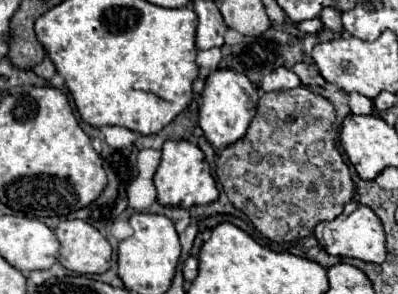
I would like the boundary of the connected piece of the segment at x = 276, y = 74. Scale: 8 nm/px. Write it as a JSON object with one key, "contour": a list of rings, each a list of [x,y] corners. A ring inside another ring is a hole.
{"contour":[[[276,68],[272,70],[270,74],[264,76],[262,84],[260,84],[260,90],[262,92],[272,92],[272,90],[288,90],[288,88],[296,88],[300,86],[300,78],[288,70],[288,68]]]}

